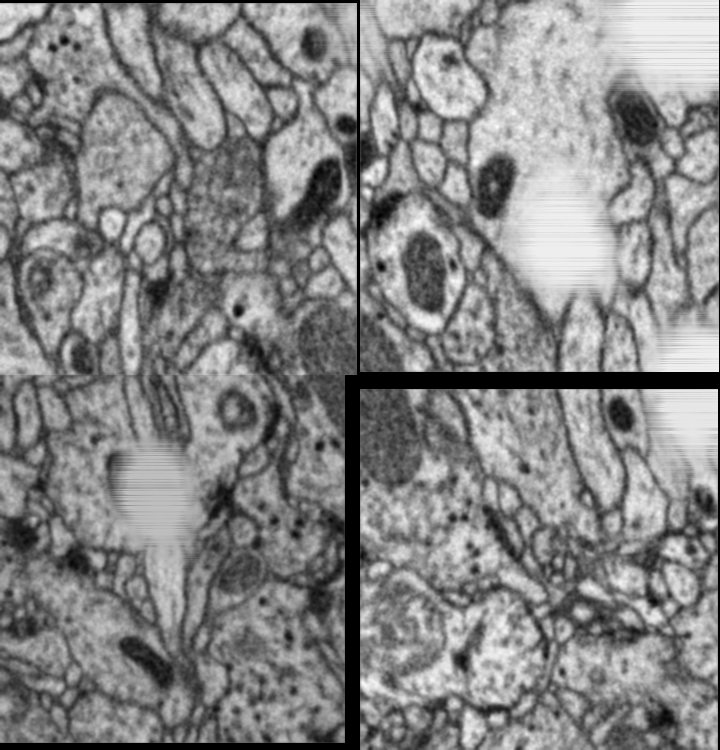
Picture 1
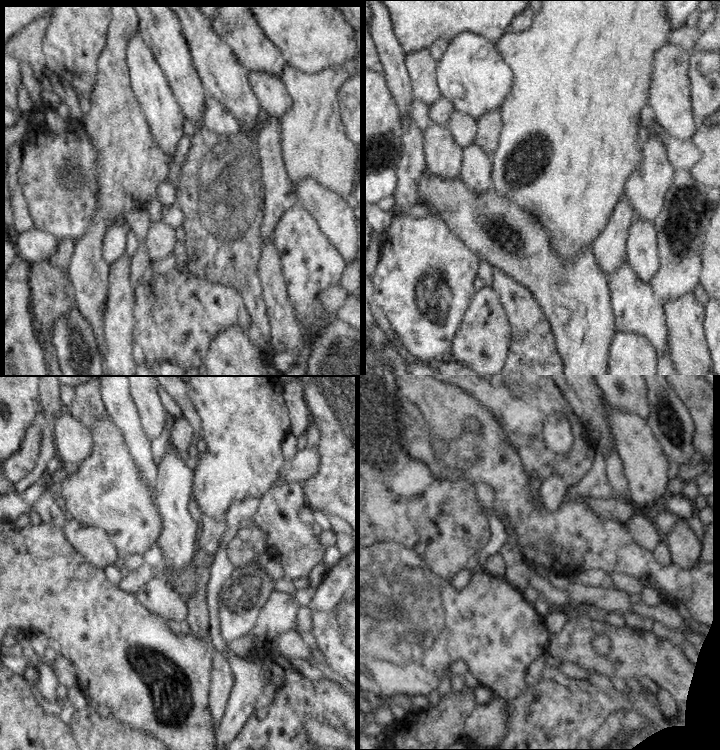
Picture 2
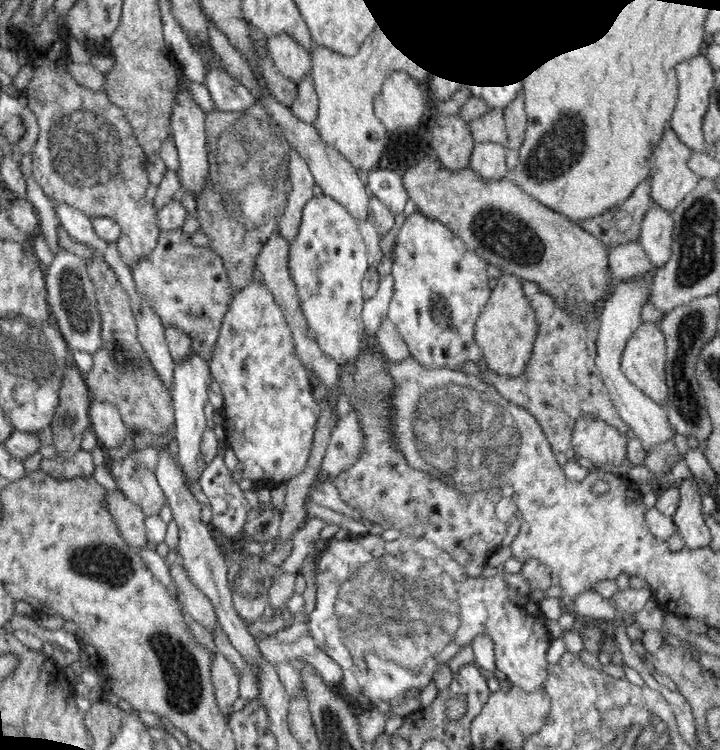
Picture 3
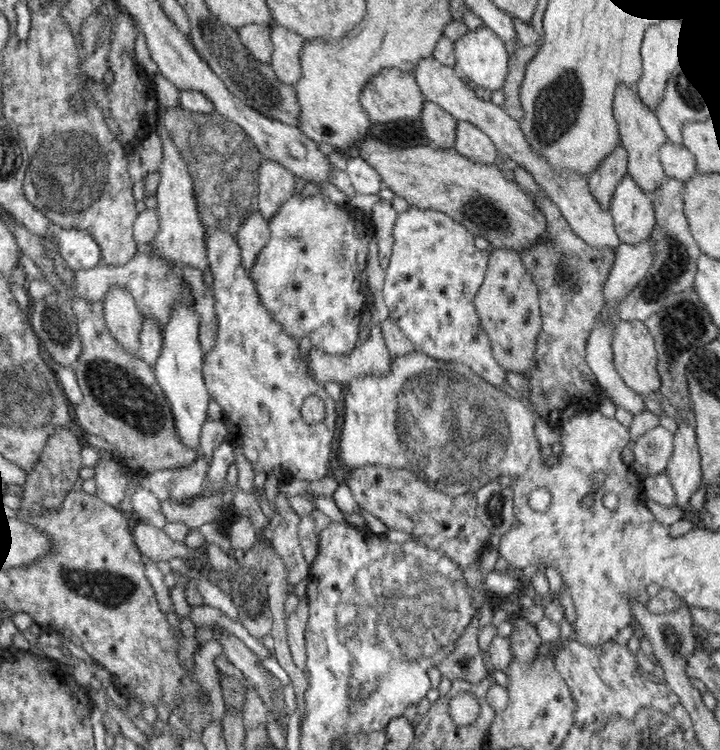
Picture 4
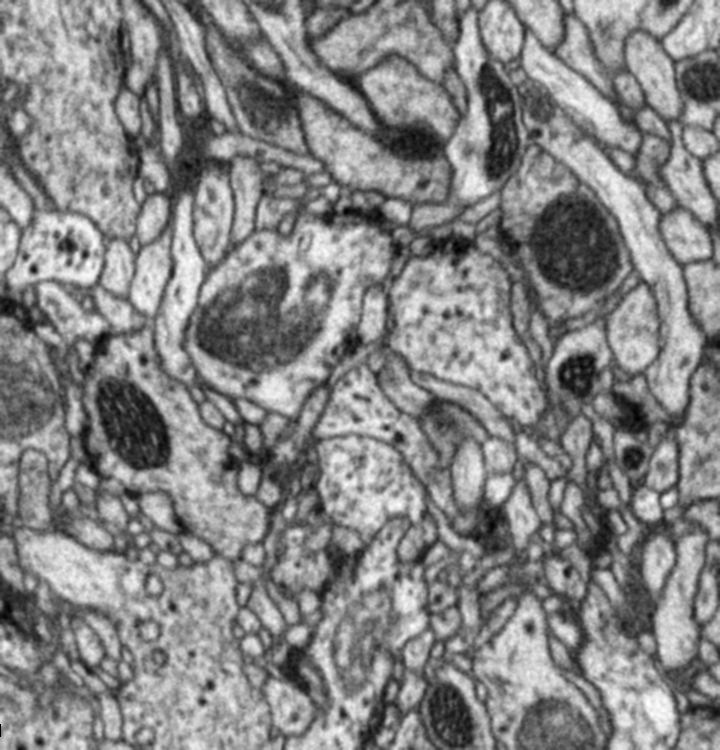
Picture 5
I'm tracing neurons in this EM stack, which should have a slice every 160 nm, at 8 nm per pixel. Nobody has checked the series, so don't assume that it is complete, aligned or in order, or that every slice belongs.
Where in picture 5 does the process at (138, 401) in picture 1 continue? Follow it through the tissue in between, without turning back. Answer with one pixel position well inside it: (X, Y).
(121, 265)

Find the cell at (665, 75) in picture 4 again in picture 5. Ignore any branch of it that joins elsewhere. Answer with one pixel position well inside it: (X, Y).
(701, 29)

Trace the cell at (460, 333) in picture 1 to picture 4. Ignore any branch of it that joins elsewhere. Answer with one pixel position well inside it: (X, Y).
(508, 305)

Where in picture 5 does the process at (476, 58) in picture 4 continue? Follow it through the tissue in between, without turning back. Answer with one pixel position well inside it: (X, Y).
(502, 32)

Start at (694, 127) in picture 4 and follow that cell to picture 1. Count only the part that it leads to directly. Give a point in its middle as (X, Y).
(705, 156)

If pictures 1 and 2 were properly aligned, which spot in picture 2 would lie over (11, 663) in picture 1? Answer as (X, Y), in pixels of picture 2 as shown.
(15, 676)

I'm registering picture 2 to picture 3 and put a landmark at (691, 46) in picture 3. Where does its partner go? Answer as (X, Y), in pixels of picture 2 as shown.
(677, 20)

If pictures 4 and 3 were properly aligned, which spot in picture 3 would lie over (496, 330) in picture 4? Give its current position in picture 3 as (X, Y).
(510, 348)

